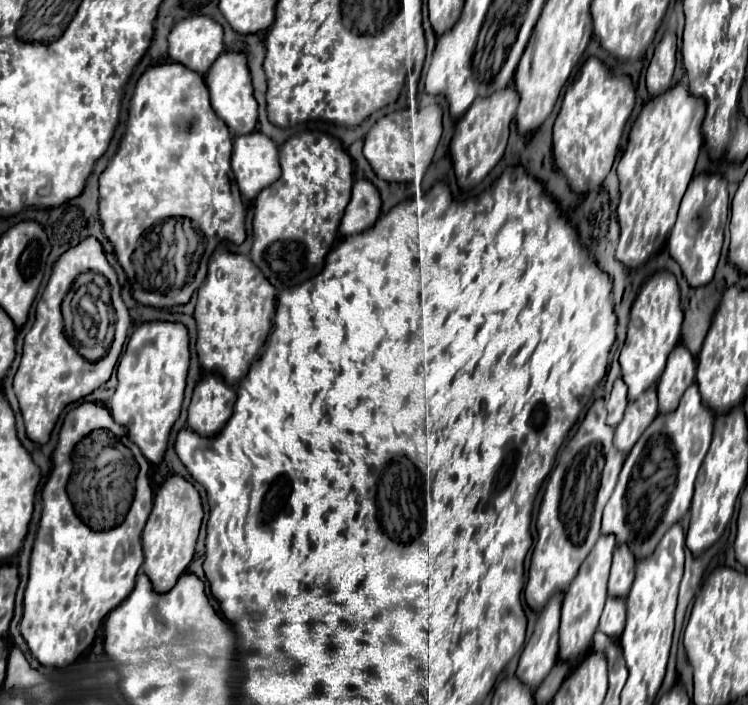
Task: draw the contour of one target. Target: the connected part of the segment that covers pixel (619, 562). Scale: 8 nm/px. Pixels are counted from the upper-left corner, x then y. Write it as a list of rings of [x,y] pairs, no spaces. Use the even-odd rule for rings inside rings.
[[[617,546],[613,552],[613,564],[609,574],[609,594],[625,598],[635,576],[635,556],[627,546]]]

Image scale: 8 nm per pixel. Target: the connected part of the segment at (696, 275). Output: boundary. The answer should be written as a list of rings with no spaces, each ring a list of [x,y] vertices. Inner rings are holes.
[[[705,172],[695,176],[689,182],[689,188],[681,200],[679,216],[669,236],[669,252],[681,266],[683,276],[691,286],[703,286],[711,282],[723,246],[723,228],[727,214],[729,214],[727,180],[719,174],[705,174]]]

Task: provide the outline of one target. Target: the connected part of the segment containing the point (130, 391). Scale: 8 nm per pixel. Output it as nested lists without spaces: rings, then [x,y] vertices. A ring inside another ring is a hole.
[[[145,322],[139,324],[117,366],[117,390],[107,402],[115,422],[127,426],[131,440],[153,464],[161,462],[167,448],[169,430],[179,418],[183,404],[185,378],[189,370],[189,330],[181,322]]]

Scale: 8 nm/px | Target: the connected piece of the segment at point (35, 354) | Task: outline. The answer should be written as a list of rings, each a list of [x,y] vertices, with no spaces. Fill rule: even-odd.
[[[85,238],[77,246],[63,252],[59,256],[59,260],[53,264],[51,278],[49,278],[49,282],[43,290],[41,299],[37,302],[35,324],[23,340],[23,358],[21,358],[19,370],[13,378],[13,388],[15,388],[17,400],[19,400],[19,406],[21,406],[21,412],[23,412],[27,436],[33,442],[43,444],[43,442],[49,440],[49,434],[51,434],[61,410],[65,408],[65,404],[75,402],[79,398],[85,398],[87,394],[91,394],[95,388],[103,386],[109,380],[109,376],[113,372],[113,366],[115,366],[115,362],[118,362],[119,354],[123,350],[123,344],[127,340],[131,325],[132,319],[129,318],[127,306],[121,298],[121,286],[118,283],[117,274],[111,268],[111,264],[105,260],[105,250],[103,250],[101,242],[97,238]],[[87,271],[103,274],[109,280],[111,304],[117,316],[113,344],[107,350],[107,354],[97,362],[85,360],[69,344],[69,339],[67,339],[64,332],[64,320],[61,312],[63,298],[70,290],[73,282],[79,274]]]

